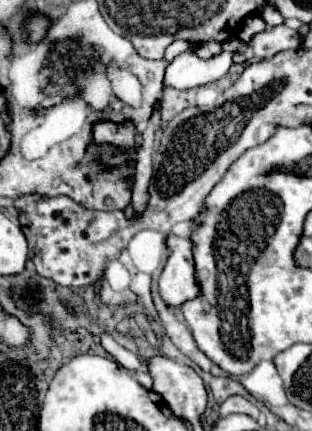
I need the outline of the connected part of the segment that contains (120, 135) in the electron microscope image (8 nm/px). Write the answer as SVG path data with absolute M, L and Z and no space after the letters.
M97 120L93 122L93 142L107 144L113 148L133 150L137 144L137 128L131 120L113 122L113 120Z

